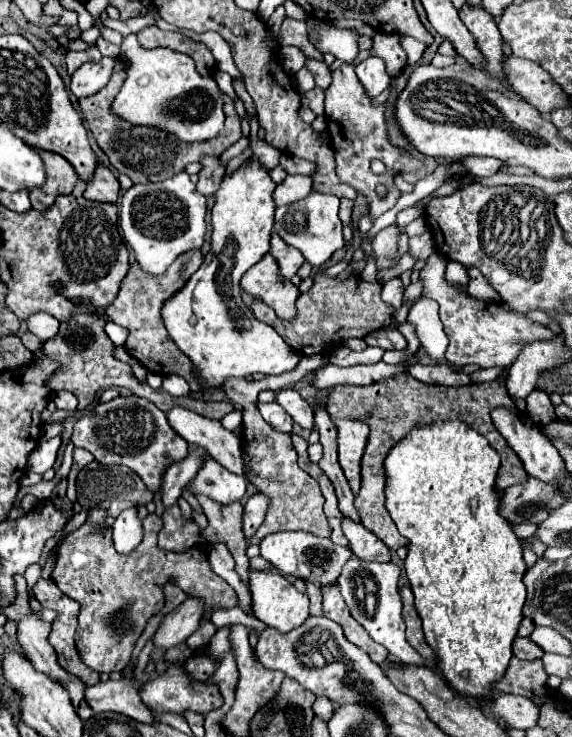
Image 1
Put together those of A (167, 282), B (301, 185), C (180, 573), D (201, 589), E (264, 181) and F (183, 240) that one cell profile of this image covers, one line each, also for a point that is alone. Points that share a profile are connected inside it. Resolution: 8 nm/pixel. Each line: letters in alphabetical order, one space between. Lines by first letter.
A
B
C D
E
F

